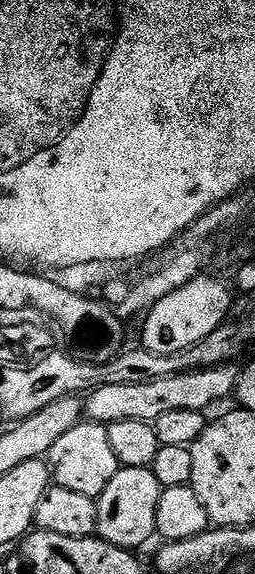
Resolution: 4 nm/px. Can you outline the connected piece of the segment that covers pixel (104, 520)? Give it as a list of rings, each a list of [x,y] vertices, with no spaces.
[[[123,467],[106,484],[106,488],[96,499],[98,508],[98,524],[96,534],[105,542],[120,546],[124,550],[135,551],[136,546],[144,546],[151,538],[157,537],[156,521],[158,520],[158,500],[162,487],[158,476],[154,476],[151,468]]]

